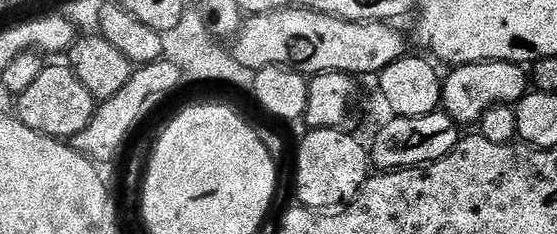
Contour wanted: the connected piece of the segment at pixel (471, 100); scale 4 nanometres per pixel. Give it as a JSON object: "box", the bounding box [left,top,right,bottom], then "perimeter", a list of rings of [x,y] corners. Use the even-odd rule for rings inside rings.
{"box":[442,59,529,125],"perimeter":[[[484,59],[481,63],[460,63],[452,66],[451,71],[446,72],[445,78],[442,80],[443,85],[443,101],[442,106],[445,108],[448,115],[455,120],[456,124],[464,125],[463,123],[478,124],[482,120],[483,115],[488,108],[501,102],[505,105],[518,104],[519,100],[527,94],[529,90],[529,71],[525,66],[518,67],[518,62],[510,59]]]}

